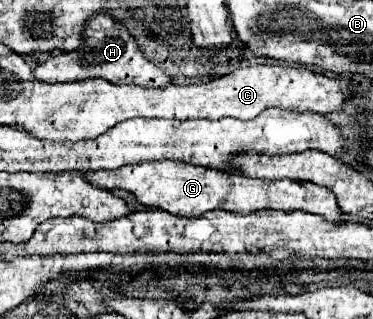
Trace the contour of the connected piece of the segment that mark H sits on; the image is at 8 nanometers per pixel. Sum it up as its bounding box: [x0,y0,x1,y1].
[35,16,173,88]

